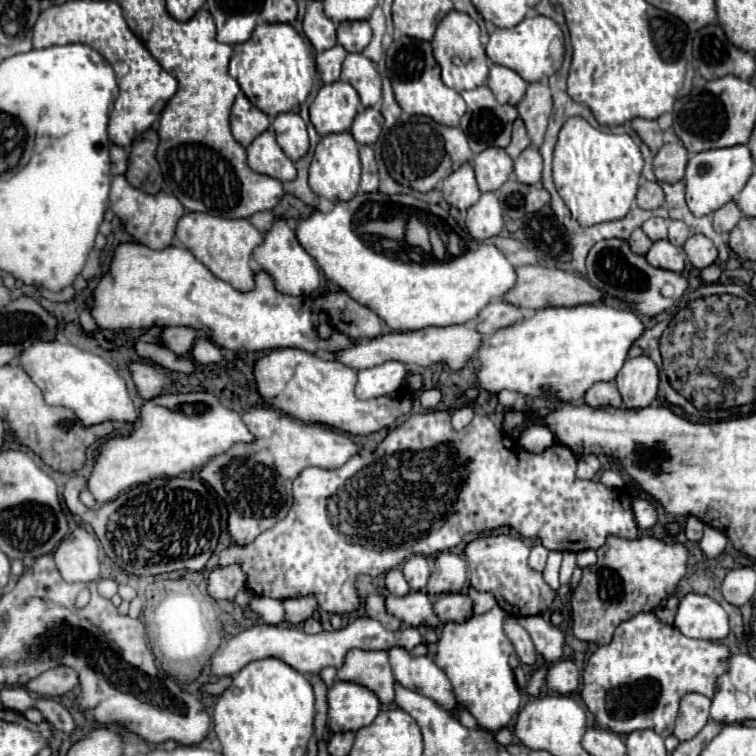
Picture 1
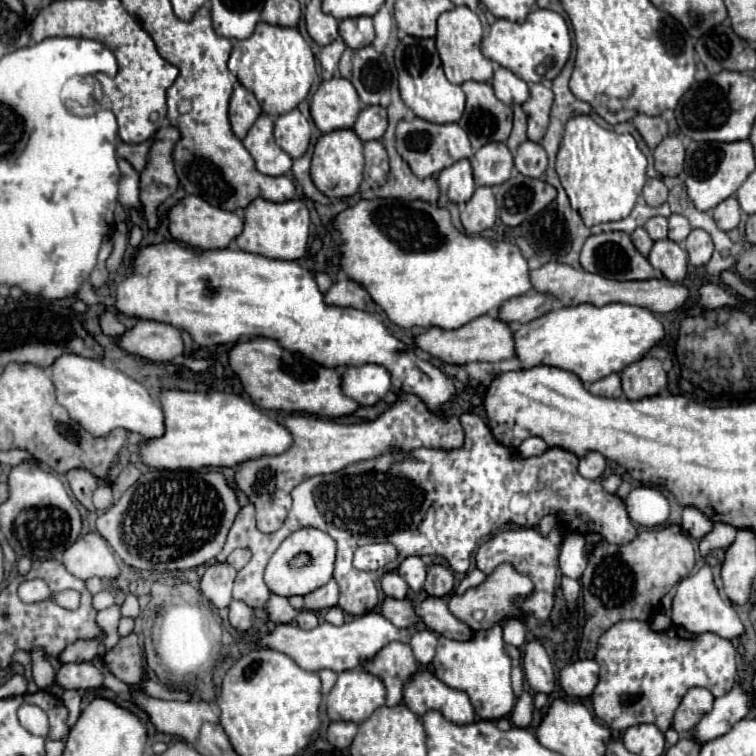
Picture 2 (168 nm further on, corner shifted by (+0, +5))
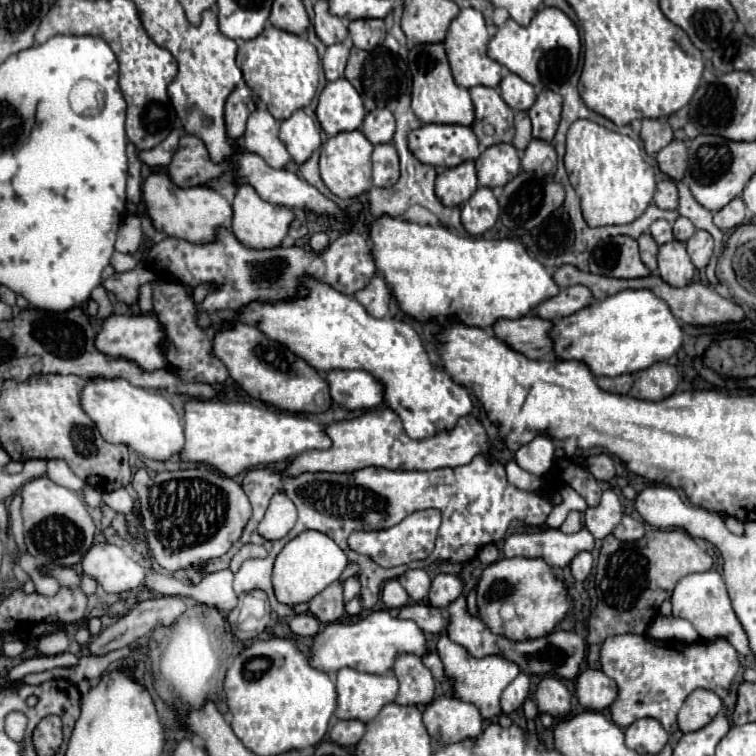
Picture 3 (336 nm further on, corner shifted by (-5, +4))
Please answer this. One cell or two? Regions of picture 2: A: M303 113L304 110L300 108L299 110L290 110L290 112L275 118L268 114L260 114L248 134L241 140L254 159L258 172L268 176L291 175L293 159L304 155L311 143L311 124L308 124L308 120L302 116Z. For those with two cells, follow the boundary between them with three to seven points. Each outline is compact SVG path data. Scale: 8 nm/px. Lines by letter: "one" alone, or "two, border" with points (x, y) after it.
A: two, border (274, 118), (272, 130), (274, 141), (292, 159)

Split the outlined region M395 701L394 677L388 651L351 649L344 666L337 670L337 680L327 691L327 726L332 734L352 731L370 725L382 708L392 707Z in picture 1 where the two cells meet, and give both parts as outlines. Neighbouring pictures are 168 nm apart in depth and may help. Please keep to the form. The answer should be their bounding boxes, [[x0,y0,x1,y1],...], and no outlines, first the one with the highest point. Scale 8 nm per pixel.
[[337,649,395,707],[327,680,383,734]]

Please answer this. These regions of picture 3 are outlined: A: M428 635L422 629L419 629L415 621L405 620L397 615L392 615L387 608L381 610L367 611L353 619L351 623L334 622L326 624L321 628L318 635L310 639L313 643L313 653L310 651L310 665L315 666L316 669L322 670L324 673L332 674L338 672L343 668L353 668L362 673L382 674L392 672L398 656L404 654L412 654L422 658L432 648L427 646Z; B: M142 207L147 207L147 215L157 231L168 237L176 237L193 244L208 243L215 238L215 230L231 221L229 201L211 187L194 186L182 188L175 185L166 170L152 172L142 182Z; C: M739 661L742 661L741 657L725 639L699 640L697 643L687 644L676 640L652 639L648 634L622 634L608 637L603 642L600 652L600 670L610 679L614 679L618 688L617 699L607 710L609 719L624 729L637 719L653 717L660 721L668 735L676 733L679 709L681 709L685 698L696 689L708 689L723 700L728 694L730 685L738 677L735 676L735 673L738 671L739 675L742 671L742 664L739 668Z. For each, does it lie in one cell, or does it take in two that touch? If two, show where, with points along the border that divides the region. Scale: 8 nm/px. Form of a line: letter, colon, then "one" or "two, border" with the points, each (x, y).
A: one
B: one
C: one

